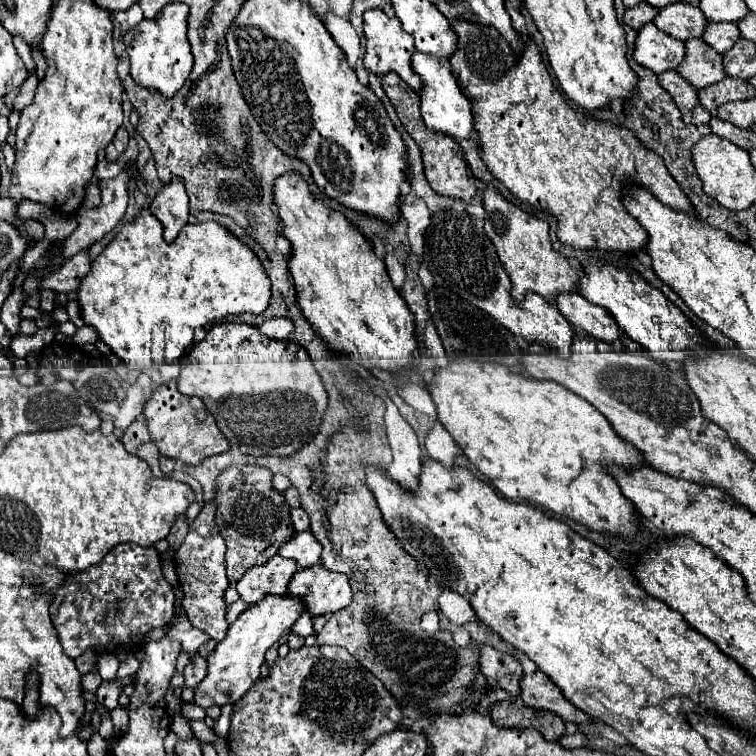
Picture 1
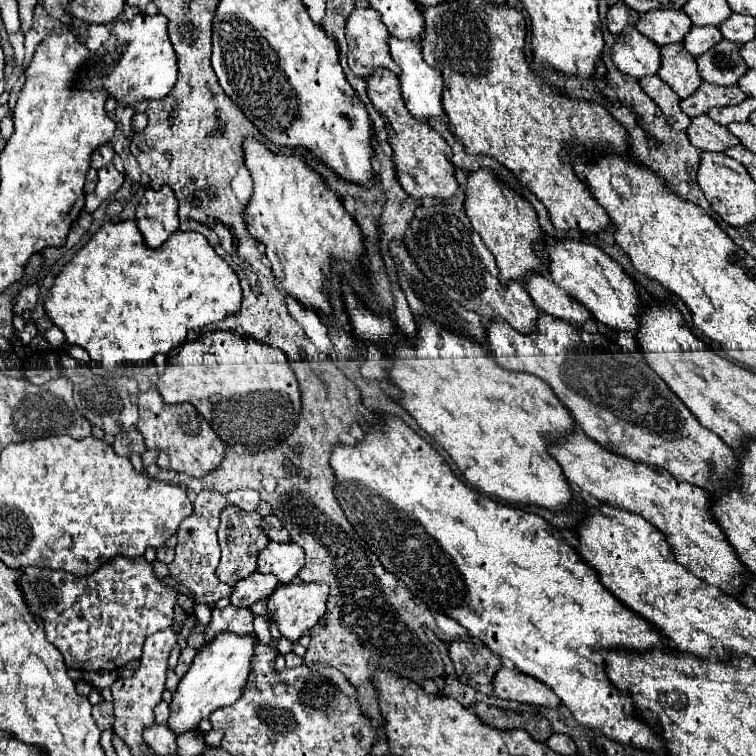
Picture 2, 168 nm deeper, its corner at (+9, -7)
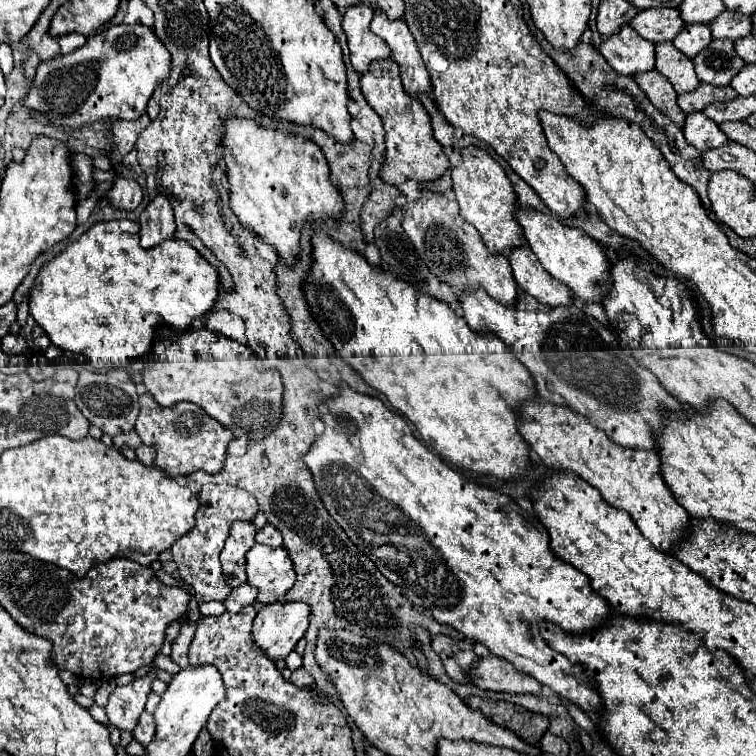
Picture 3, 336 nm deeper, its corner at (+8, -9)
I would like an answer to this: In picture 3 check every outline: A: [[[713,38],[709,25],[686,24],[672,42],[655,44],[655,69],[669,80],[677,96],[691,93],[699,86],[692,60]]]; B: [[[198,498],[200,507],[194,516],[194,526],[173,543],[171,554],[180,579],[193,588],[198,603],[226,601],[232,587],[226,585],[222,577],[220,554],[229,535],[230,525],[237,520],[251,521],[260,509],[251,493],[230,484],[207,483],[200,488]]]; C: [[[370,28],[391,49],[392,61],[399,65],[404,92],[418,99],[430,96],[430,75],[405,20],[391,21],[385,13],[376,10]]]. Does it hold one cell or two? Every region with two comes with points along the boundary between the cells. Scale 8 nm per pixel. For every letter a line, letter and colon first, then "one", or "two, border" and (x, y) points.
A: two, border (672, 41), (681, 51), (691, 60)
B: one
C: one

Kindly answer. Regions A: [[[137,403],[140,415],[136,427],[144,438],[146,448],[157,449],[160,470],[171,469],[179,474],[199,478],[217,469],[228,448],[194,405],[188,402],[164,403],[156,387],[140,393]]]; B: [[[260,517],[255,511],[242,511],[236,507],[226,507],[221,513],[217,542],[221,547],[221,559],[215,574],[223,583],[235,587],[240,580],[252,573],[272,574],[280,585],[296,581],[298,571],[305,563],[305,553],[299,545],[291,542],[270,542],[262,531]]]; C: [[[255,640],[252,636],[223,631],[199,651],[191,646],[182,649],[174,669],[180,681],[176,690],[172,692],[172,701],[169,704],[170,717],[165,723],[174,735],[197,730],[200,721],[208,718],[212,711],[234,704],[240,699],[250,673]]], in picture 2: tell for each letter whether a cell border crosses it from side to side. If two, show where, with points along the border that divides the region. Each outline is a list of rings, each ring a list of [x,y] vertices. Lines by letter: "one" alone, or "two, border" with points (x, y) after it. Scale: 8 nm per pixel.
A: one
B: two, border (270, 542), (257, 555), (255, 561), (256, 571)
C: two, border (197, 651), (189, 667), (180, 678)

